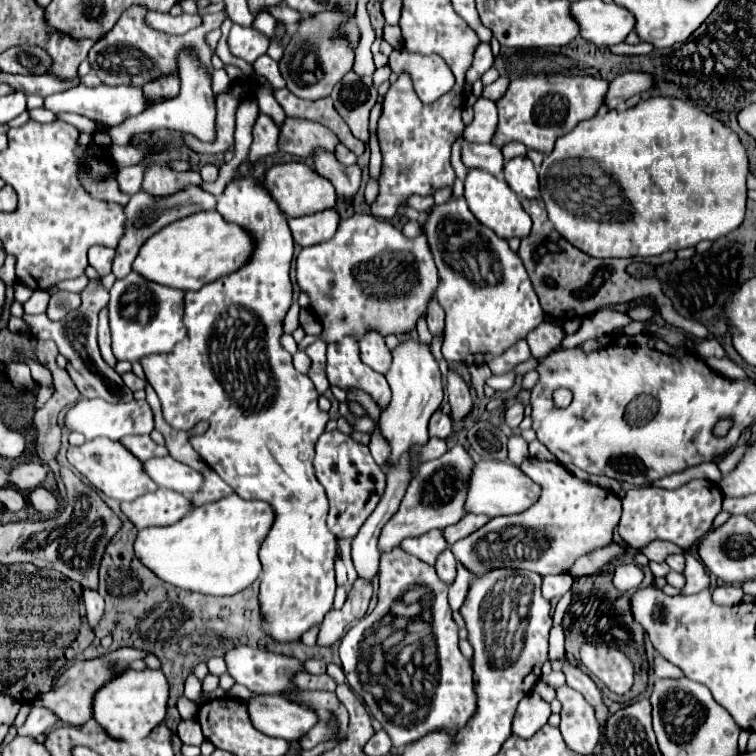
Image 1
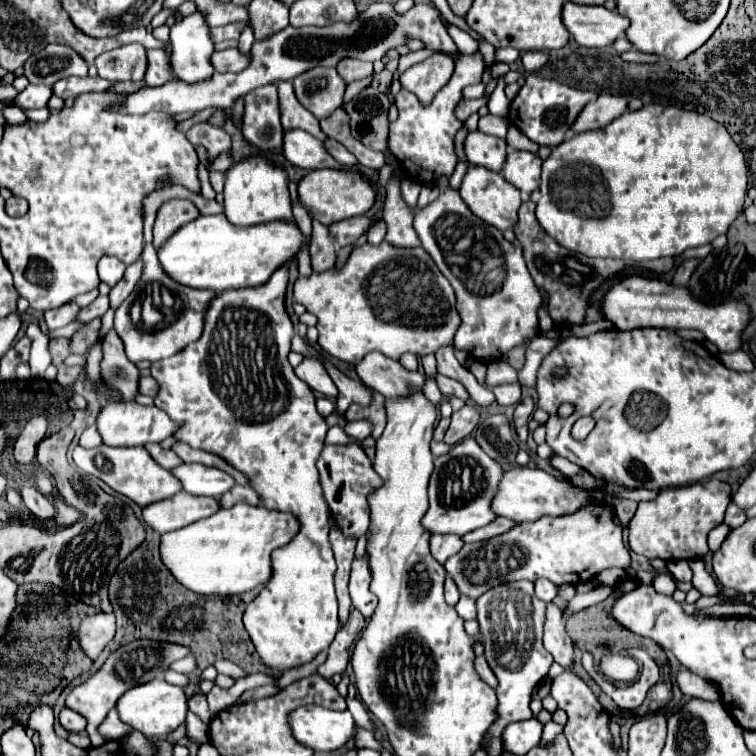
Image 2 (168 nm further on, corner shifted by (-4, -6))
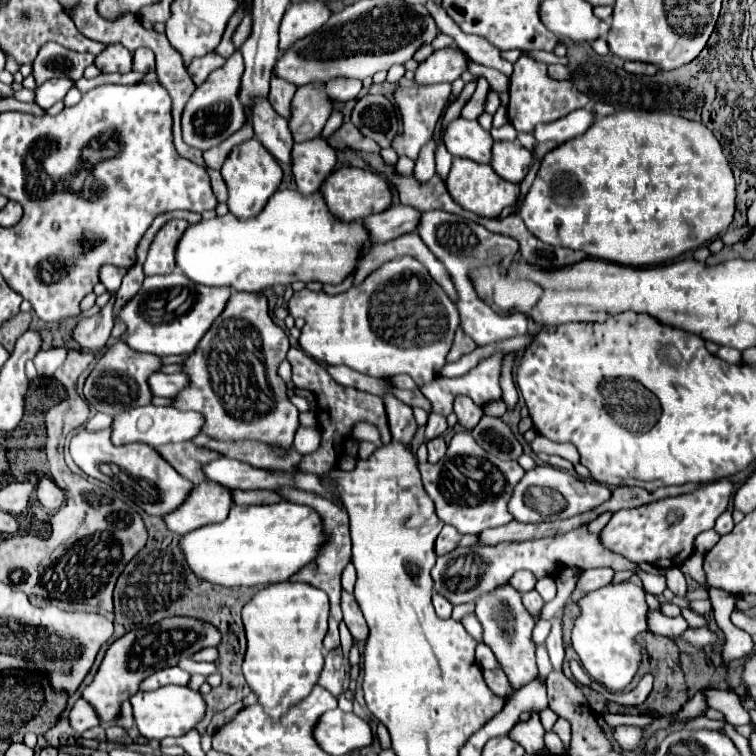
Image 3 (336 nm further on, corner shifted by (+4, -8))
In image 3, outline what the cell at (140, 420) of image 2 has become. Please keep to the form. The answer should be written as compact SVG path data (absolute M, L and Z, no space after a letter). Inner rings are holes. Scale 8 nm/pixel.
M148 404L148 406L140 406L140 408L130 408L114 418L112 442L116 446L130 444L130 442L144 442L150 446L160 446L160 444L168 444L168 442L188 442L202 432L202 426L204 426L204 416L200 416L198 412L190 412L190 410L182 412L174 406L164 408L164 406Z

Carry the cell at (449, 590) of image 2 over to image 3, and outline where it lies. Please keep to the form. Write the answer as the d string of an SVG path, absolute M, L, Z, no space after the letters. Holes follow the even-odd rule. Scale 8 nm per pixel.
M434 594L434 596L432 596L432 606L434 606L434 610L436 610L436 614L438 614L440 618L450 618L450 614L452 614L452 604L450 604L444 596Z

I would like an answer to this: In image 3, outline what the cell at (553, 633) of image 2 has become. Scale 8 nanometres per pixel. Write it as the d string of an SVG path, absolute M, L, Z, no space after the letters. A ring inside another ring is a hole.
M536 590L524 592L524 594L522 594L522 602L524 602L524 606L528 608L528 612L530 612L532 616L536 616L536 614L540 612L540 608L544 606L544 600L540 598L540 594L538 594Z

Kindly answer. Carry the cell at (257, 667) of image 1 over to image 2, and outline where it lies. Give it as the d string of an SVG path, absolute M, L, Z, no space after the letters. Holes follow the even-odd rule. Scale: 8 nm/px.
M216 660L214 666L216 666L216 670L218 670L220 674L226 674L226 676L230 676L230 678L234 678L234 680L248 676L244 668L240 668L238 664L234 664L234 662L230 662L230 660Z

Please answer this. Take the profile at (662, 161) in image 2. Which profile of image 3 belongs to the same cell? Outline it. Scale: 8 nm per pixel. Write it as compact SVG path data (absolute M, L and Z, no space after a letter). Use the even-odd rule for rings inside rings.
M626 108L624 110L618 109L614 114L604 116L604 118L596 118L588 132L564 142L562 146L554 148L552 152L548 152L544 156L532 186L522 200L520 218L524 220L526 228L546 244L582 250L590 258L600 258L600 260L612 262L612 264L654 266L654 264L674 260L674 258L682 256L684 252L694 250L694 248L710 242L718 234L726 232L730 222L732 222L732 216L734 216L734 198L736 198L736 184L734 184L732 170L728 166L728 158L724 156L720 142L714 138L714 134L704 124L692 122L692 120L686 120L686 118L680 118L674 114L658 114L658 112L628 110Z

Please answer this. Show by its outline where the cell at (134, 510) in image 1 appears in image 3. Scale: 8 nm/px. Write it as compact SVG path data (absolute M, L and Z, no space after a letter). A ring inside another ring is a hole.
M212 480L194 486L186 502L172 514L164 516L166 526L176 534L188 534L200 526L216 524L228 518L232 508L232 492Z

